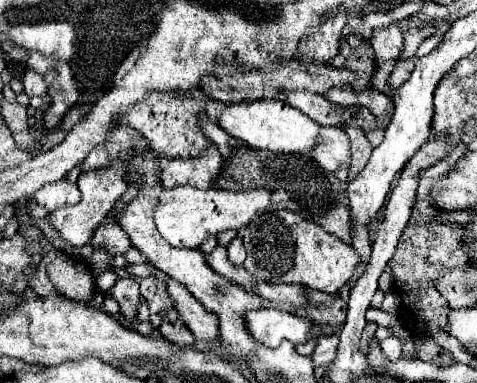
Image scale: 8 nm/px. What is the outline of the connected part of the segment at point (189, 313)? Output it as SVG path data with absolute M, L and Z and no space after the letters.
M168 279L168 295L178 311L180 321L194 333L196 339L216 339L218 337L218 317L208 313L184 285Z

